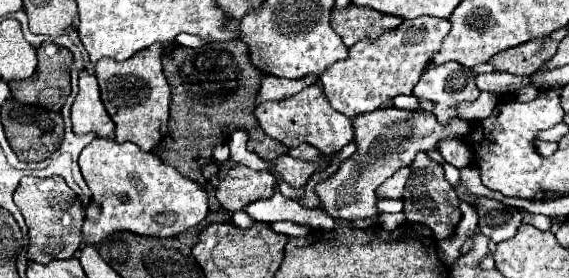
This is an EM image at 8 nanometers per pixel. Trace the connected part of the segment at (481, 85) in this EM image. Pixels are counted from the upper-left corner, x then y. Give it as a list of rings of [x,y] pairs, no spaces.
[[[489,72],[489,74],[475,74],[477,88],[481,92],[487,91],[496,95],[515,93],[523,86],[531,84],[531,76],[513,76],[509,72]]]

